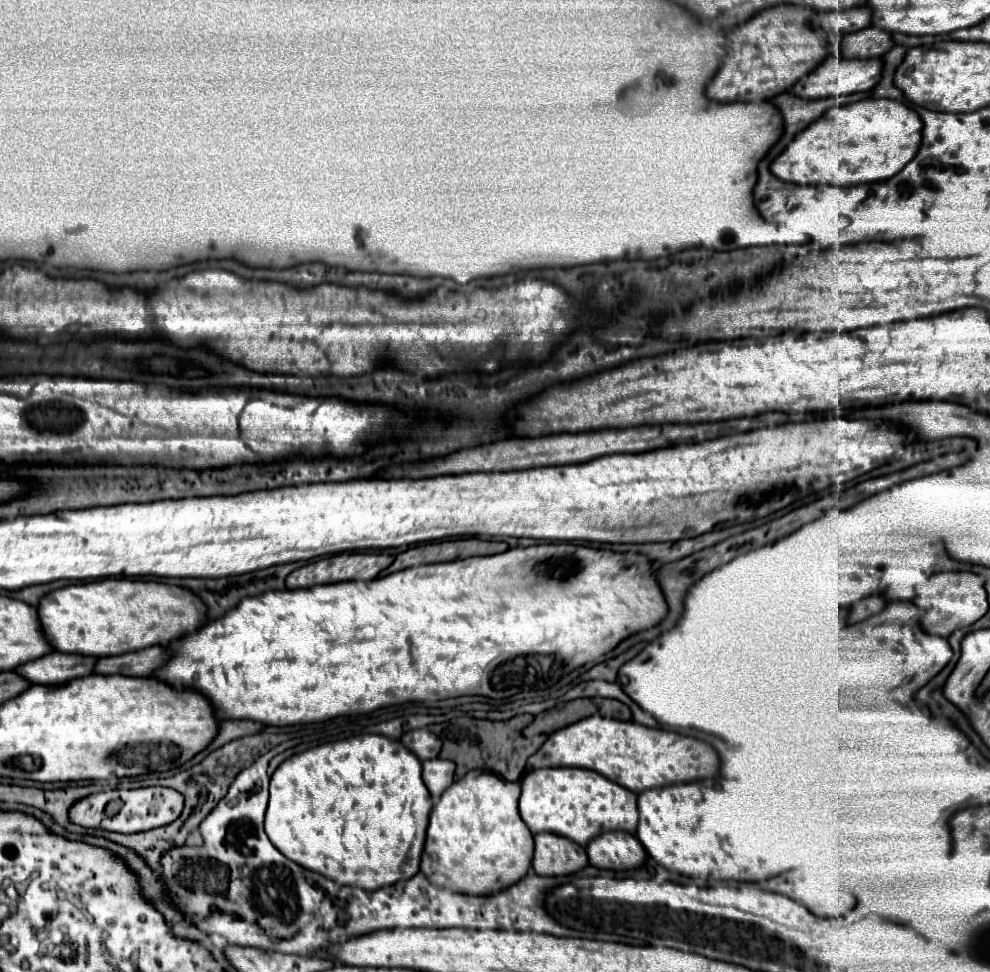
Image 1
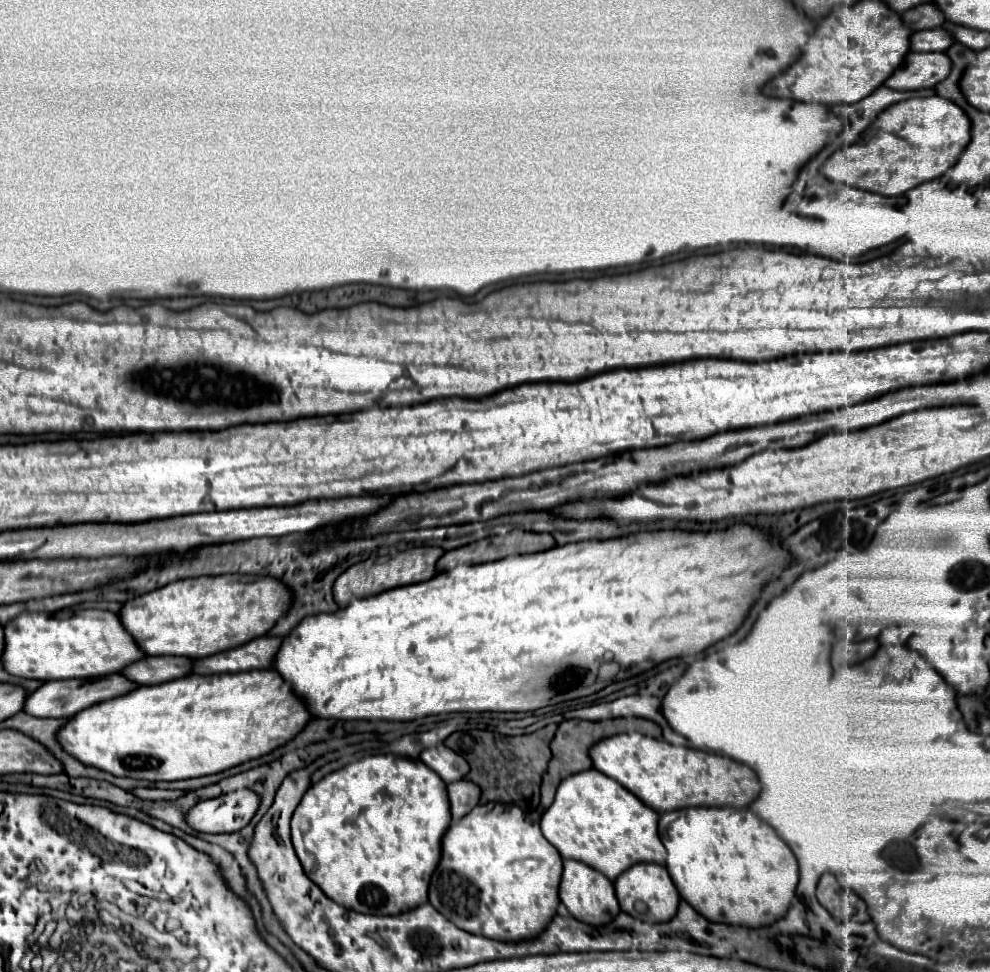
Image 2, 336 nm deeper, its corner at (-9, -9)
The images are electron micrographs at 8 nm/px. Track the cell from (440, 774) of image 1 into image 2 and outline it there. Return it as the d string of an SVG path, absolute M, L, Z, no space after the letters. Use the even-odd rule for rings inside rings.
M469 780L449 784L449 786L447 786L447 792L449 792L449 800L451 800L453 820L459 820L459 818L463 818L465 814L469 814L469 812L477 806L479 796L481 796L479 786L475 786L475 784L469 782Z

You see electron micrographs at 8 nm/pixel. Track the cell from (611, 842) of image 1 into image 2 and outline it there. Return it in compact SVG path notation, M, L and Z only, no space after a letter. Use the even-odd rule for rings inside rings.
M637 864L633 868L629 868L627 872L623 872L617 880L615 880L615 892L617 892L617 900L623 912L631 914L633 918L639 918L643 922L667 922L675 916L675 910L679 906L679 892L667 872L665 866L659 864ZM635 902L643 902L647 906L647 912L641 914L635 910Z

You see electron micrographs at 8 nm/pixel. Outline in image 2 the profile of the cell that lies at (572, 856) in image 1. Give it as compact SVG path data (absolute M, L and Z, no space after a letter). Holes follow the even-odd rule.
M565 860L563 862L563 880L561 880L561 890L559 890L561 902L567 906L573 918L579 922L585 922L589 926L605 926L615 916L621 912L617 898L615 898L615 888L609 878L599 874L597 870L577 862L577 860Z

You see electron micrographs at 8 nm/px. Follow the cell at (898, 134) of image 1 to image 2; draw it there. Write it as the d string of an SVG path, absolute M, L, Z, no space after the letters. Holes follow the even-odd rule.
M941 96L911 98L881 112L859 142L829 156L823 164L823 174L829 180L845 182L867 192L899 196L923 182L943 176L955 166L969 142L971 120L955 102Z

